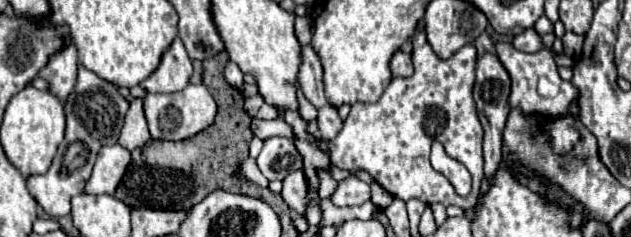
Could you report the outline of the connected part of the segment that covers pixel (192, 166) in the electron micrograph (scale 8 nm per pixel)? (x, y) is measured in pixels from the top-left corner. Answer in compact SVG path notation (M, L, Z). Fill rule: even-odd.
M218 53L214 59L202 61L202 83L214 95L214 101L218 105L216 121L208 129L184 141L148 141L140 151L134 153L132 165L128 167L120 187L116 189L116 197L120 201L130 207L190 209L216 189L238 193L238 179L234 179L234 173L228 171L234 171L232 165L236 167L240 163L240 159L236 159L238 155L242 157L248 153L248 143L254 135L250 131L250 117L244 111L242 93L230 87L224 79L226 63L226 53Z

